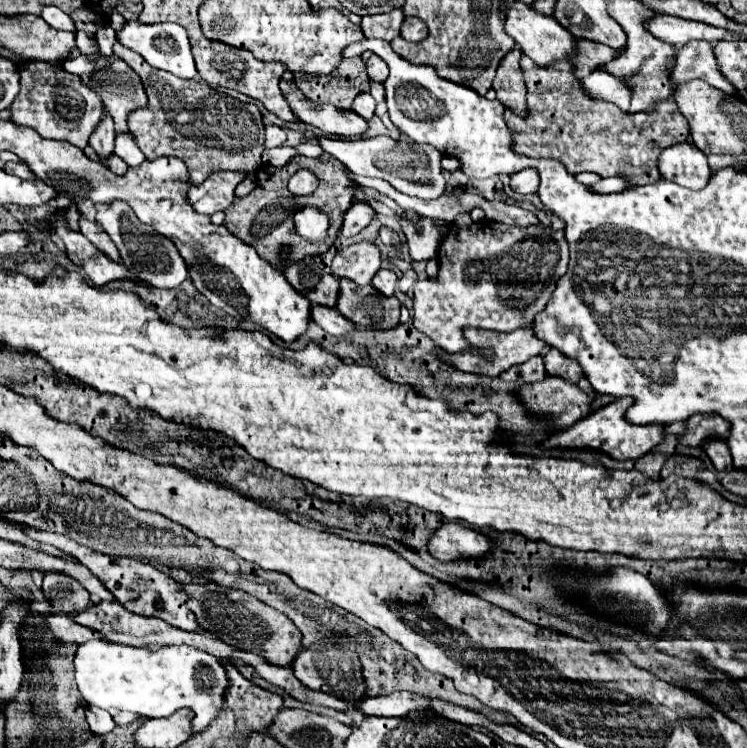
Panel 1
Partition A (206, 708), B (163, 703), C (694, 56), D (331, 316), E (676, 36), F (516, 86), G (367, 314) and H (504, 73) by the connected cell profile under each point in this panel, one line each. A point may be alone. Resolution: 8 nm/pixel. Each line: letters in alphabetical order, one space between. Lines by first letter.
A B
C
D
E
F H
G

